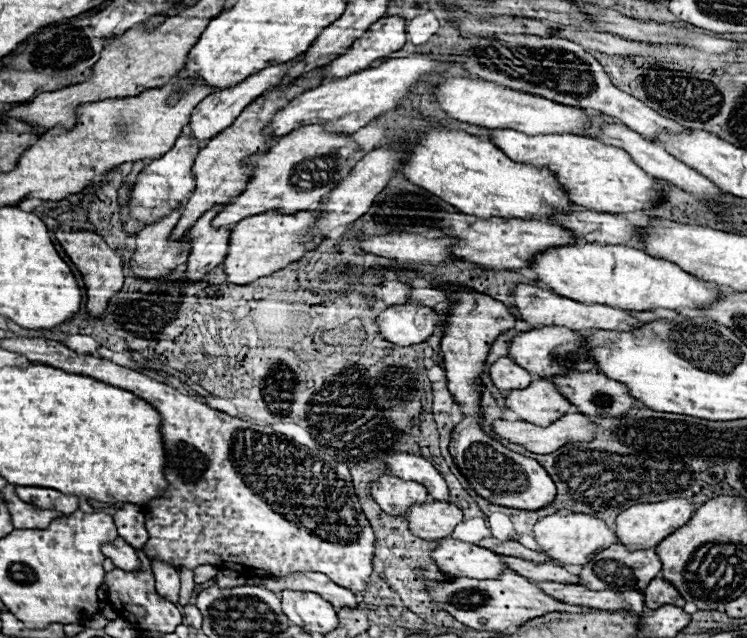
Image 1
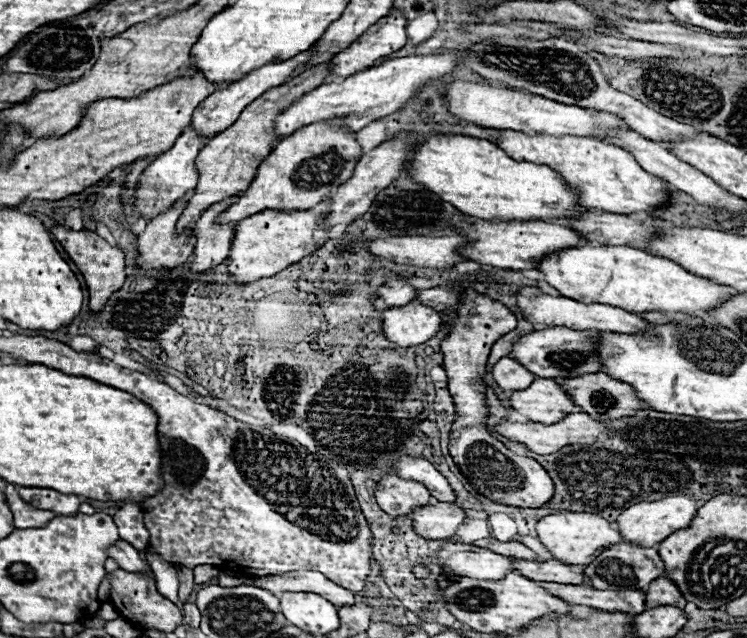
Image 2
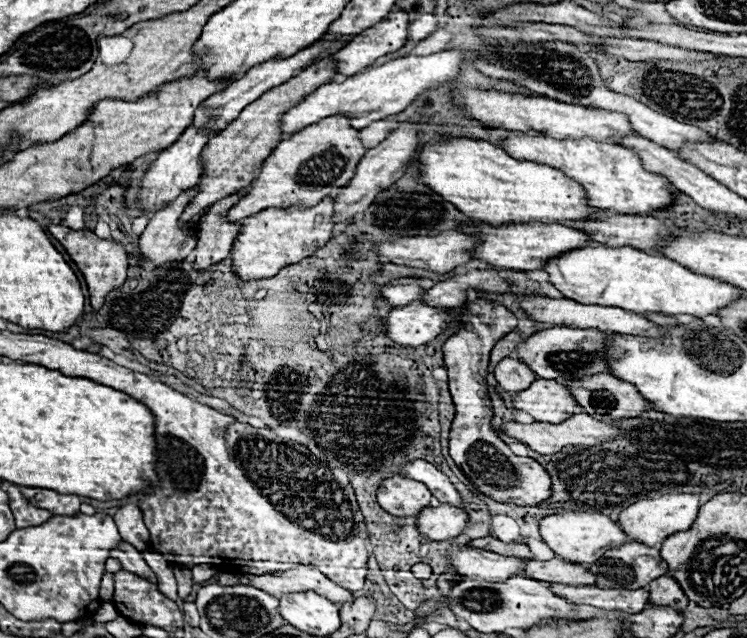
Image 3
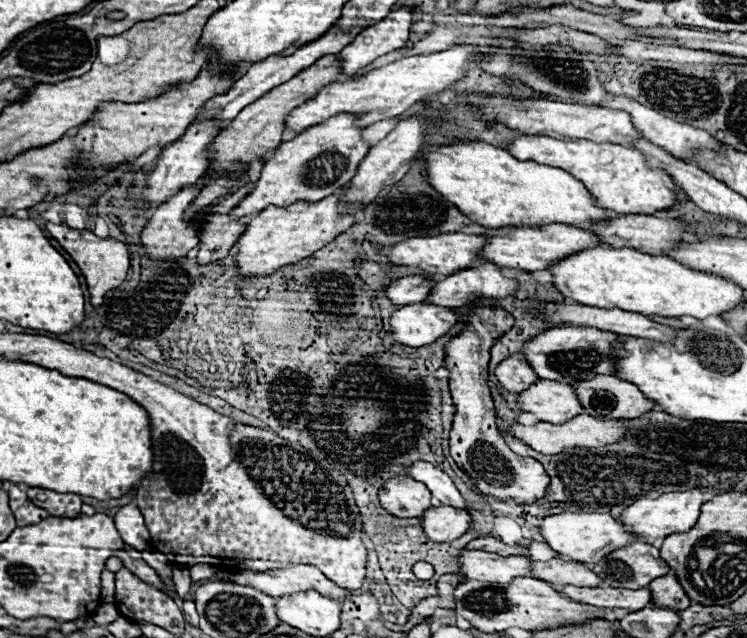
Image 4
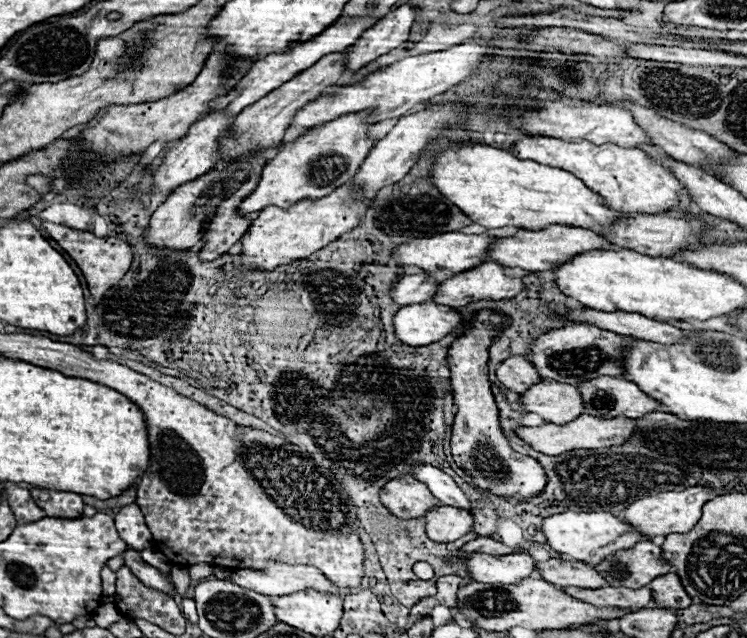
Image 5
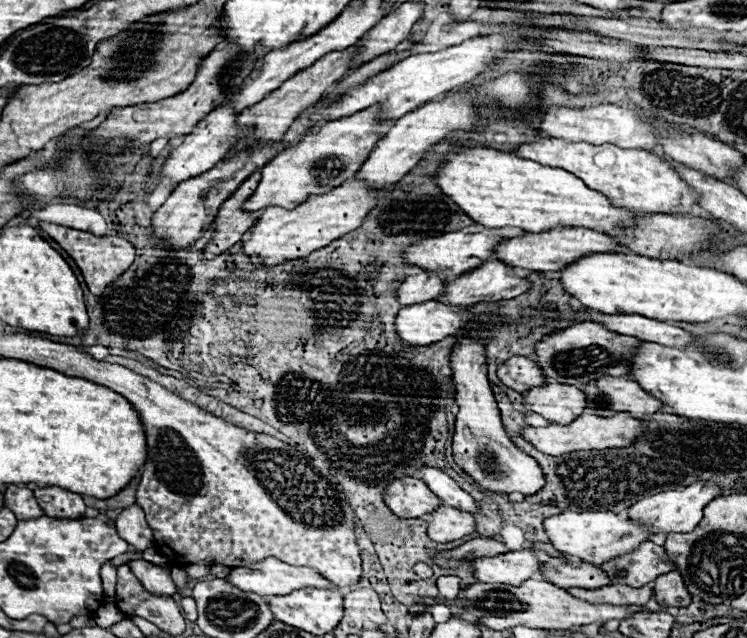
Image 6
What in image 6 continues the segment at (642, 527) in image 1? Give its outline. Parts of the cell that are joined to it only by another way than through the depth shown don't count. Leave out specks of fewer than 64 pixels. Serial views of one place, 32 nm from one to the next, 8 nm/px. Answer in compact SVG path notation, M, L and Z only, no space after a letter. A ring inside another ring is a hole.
M696 480L684 490L668 490L668 492L660 492L660 494L654 494L650 498L636 502L634 506L628 508L628 518L654 528L654 532L666 532L666 534L668 532L690 532L698 526L698 520L702 520L702 508L710 500L718 498L720 494L722 494L722 488L716 482Z

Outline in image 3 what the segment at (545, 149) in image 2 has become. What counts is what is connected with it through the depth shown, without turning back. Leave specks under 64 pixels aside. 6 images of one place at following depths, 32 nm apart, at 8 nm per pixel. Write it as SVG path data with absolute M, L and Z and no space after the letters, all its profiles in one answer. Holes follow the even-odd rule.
M510 132L510 136L502 142L502 148L516 160L530 160L562 170L572 180L580 182L590 204L602 210L652 214L660 208L668 208L668 204L674 204L676 188L666 180L666 176L648 172L642 168L642 162L634 150L618 144L594 142L588 138L556 140L550 136L526 136L522 132Z

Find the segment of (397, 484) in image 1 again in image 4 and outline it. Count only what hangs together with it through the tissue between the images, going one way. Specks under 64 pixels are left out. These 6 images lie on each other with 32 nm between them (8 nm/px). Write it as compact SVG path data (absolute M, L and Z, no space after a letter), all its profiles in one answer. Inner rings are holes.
M410 476L390 478L380 488L378 498L380 504L398 518L420 518L426 508L432 508L430 490Z

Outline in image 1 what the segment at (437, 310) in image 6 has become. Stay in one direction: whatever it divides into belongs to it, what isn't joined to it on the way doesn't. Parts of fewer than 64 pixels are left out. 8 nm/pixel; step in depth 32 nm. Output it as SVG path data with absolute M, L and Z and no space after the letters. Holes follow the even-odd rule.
M388 306L378 316L380 334L398 346L414 346L426 342L436 326L440 324L440 316L426 306Z

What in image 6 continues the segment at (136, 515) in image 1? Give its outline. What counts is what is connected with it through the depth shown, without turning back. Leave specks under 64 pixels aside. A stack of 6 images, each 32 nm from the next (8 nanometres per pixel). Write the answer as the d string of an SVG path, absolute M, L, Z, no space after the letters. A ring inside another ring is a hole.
M136 504L120 512L120 516L116 518L116 530L120 538L124 538L137 551L142 552L155 544L152 528L146 524L144 512Z

